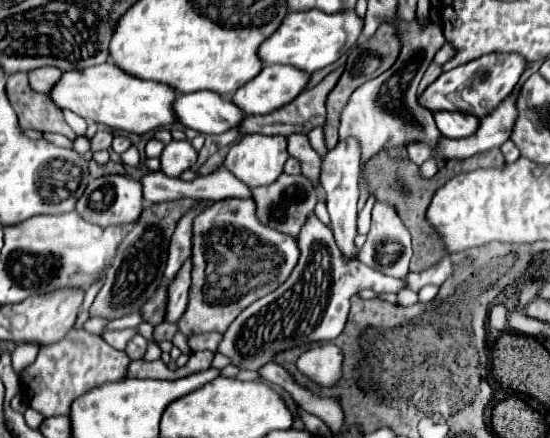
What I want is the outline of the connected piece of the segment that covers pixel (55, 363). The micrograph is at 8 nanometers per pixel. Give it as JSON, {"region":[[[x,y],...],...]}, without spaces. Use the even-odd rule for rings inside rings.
{"region":[[[72,328],[62,340],[42,344],[38,358],[20,374],[22,392],[26,392],[26,404],[42,416],[66,416],[74,398],[78,398],[82,392],[88,392],[104,382],[126,378],[128,364],[128,354],[112,348],[102,336]]]}

